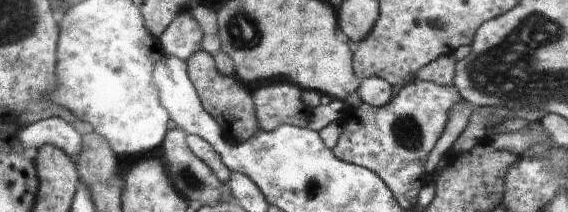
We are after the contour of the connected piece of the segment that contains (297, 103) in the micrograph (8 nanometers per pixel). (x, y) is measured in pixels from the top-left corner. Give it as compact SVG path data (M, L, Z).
M269 82L259 85L253 93L258 123L264 131L273 131L279 126L290 124L299 128L306 128L309 118L309 108L305 108L301 98L302 88L286 82Z

